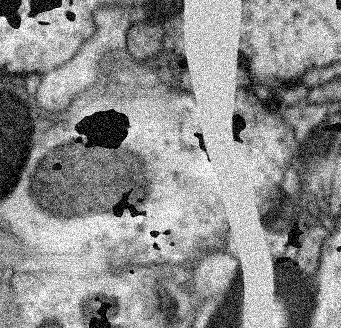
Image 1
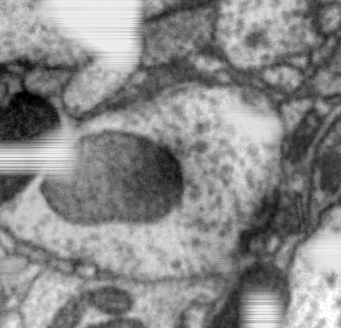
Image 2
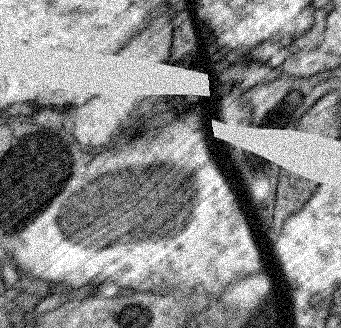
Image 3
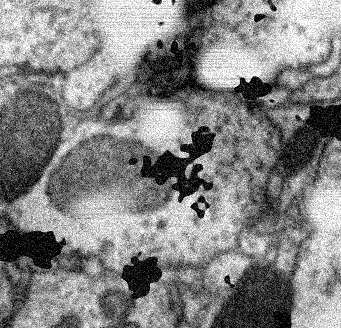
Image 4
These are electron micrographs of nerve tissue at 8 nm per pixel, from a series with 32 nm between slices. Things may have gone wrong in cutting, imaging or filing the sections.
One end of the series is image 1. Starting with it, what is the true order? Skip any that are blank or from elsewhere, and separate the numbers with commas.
1, 4, 3, 2

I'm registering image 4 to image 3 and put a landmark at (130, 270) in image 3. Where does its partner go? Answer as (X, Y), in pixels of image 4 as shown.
(110, 250)

